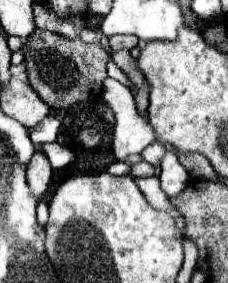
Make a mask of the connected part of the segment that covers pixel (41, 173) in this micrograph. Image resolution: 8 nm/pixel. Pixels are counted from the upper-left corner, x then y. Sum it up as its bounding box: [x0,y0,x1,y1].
[27,146,51,196]

